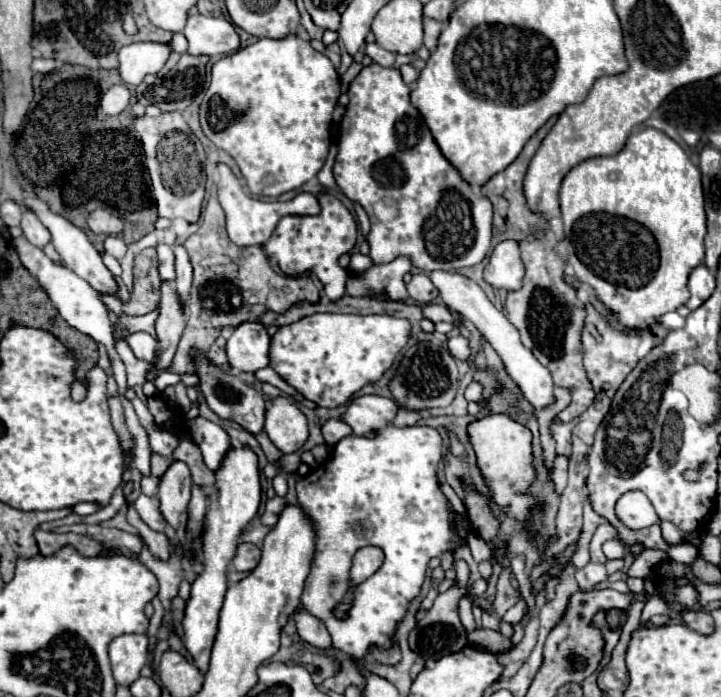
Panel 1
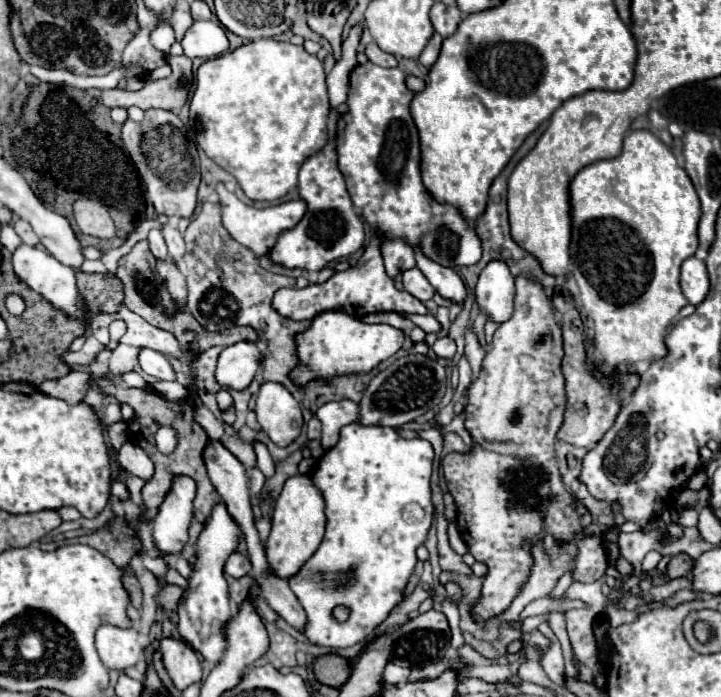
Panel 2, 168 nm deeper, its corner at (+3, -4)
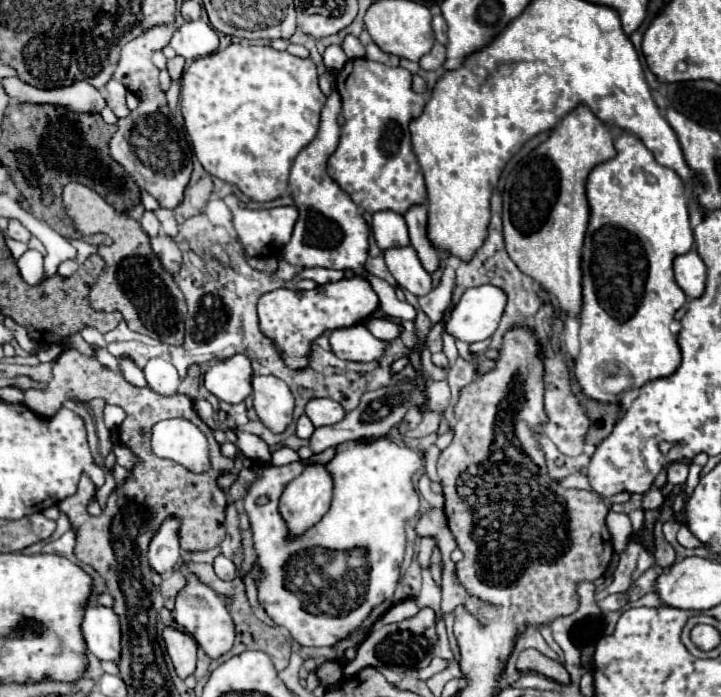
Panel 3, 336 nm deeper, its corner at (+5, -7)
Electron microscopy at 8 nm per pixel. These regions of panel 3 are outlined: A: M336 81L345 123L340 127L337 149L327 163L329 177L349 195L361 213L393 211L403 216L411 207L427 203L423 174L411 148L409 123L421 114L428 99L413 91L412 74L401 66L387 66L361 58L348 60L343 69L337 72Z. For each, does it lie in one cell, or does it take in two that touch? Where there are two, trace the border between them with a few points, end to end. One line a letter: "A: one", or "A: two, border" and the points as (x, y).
A: one

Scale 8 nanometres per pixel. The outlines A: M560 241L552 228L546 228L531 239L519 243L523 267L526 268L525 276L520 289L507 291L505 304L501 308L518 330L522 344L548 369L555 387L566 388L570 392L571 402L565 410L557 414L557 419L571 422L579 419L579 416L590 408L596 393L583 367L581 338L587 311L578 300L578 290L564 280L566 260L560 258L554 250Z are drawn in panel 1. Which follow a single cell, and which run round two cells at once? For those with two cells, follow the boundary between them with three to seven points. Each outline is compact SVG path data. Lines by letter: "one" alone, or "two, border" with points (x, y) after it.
A: one

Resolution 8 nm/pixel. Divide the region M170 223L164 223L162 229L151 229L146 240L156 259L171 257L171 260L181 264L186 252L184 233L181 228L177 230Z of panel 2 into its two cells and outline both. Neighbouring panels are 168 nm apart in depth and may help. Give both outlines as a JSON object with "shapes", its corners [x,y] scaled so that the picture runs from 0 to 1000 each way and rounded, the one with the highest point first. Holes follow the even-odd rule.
{"shapes":[[[[233,317],[225,323],[225,334],[229,343],[233,369],[237,369],[237,373],[251,379],[257,367],[258,352],[255,346],[254,330],[245,330],[237,324],[237,317]]],[[[209,329],[204,343],[208,350],[208,360],[216,372],[232,372],[233,357],[226,340],[225,329]]]]}

